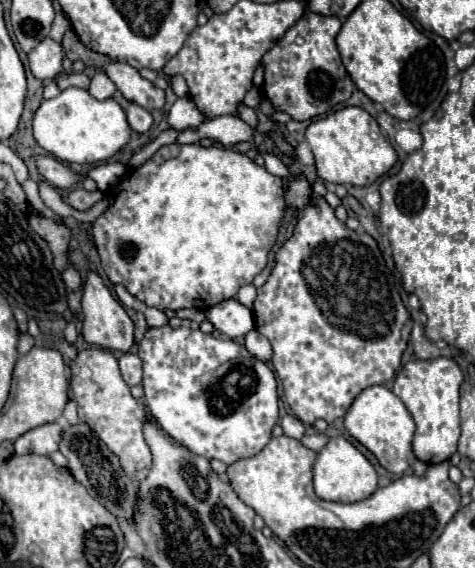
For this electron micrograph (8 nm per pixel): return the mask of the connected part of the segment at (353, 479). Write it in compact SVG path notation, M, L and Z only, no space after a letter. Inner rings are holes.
M342 436L330 438L330 442L318 452L314 464L314 492L322 500L350 504L372 496L376 490L378 490L378 474L374 466L368 462L368 458L346 438Z

